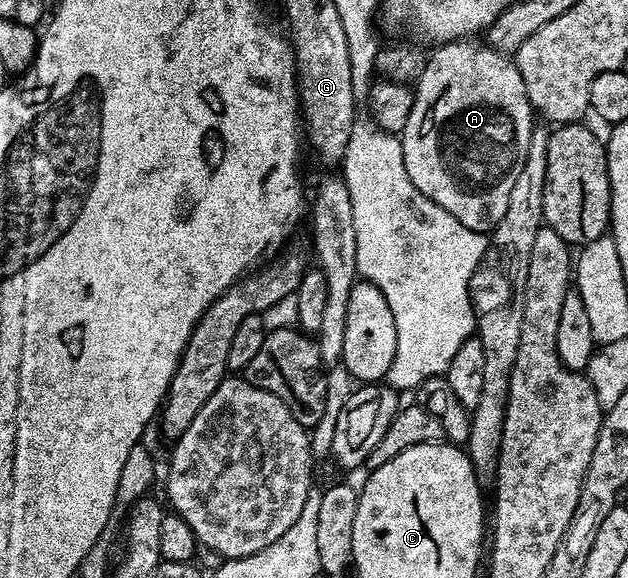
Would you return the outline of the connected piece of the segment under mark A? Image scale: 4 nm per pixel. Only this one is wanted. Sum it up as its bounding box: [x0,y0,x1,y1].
[399,39,535,234]

